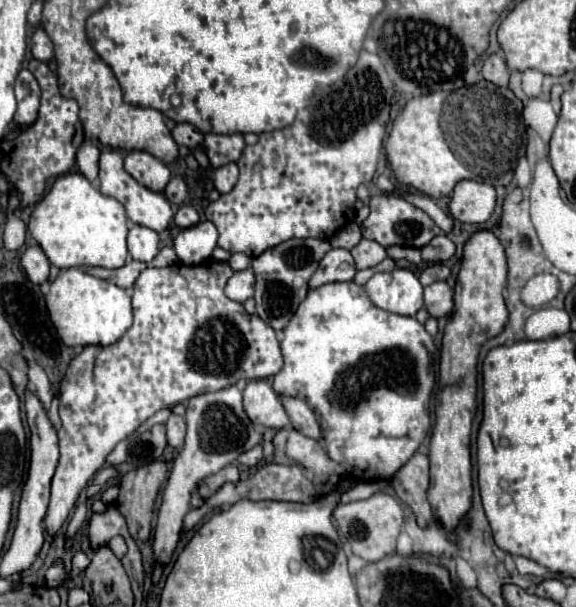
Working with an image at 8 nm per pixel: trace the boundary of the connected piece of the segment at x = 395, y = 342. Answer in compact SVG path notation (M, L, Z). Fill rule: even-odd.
M334 282L308 292L282 330L280 346L284 366L274 376L272 388L276 394L300 398L314 410L328 456L340 462L352 478L360 482L390 480L414 456L430 430L428 404L436 380L436 346L424 324L412 316L380 310L370 302L364 288L354 282Z

